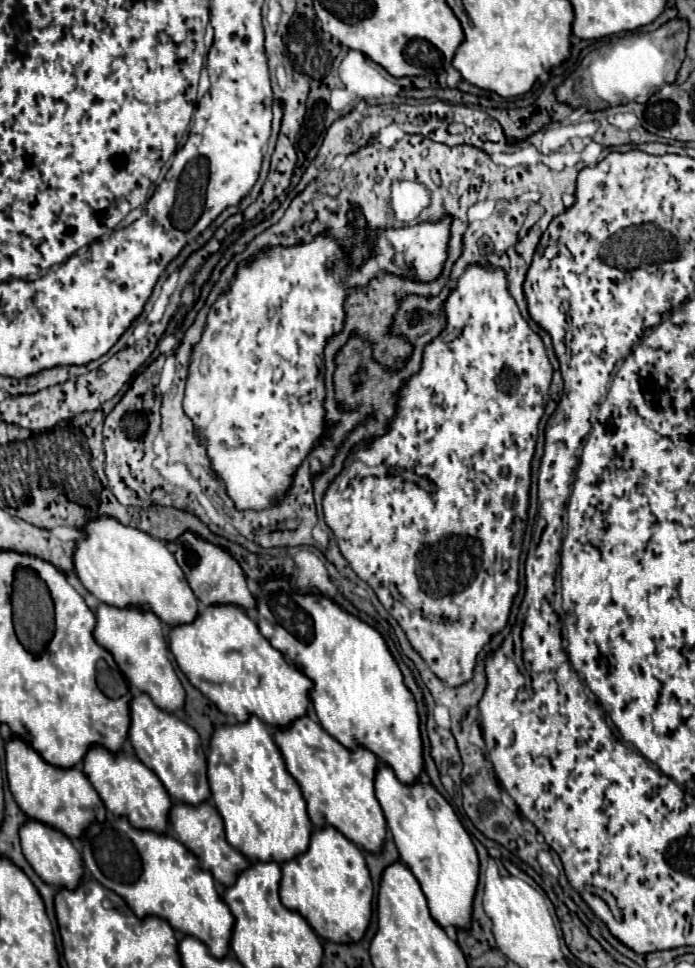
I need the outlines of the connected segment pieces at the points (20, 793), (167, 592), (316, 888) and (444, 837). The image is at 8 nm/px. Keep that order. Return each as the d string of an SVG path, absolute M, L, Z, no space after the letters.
M18 736L8 738L4 748L8 788L26 816L38 818L40 822L62 830L68 838L82 834L82 830L94 822L94 818L106 818L106 808L82 770L48 764L24 738Z
M114 516L88 518L84 524L86 538L76 542L74 572L88 592L110 606L146 606L154 610L168 626L170 622L192 622L198 614L198 602L186 582L184 572L168 552L164 542L140 528L124 526Z
M332 826L314 828L308 850L282 864L282 904L300 912L316 934L332 942L358 942L364 936L372 914L372 892L362 852Z
M380 764L376 770L376 798L384 810L400 860L420 882L432 918L440 926L470 926L472 900L478 884L478 854L452 806L432 782L426 782L426 786L420 780L402 784L386 764Z

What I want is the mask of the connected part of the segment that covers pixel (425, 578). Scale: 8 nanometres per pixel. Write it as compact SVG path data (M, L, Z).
M470 264L464 274L458 278L456 286L450 290L448 298L440 308L446 328L424 346L422 352L422 368L414 376L410 376L400 390L396 392L396 414L388 420L388 430L384 436L374 440L362 442L362 460L368 458L370 464L384 464L394 470L412 470L424 478L422 484L404 480L400 474L386 474L386 476L356 476L348 480L344 490L332 490L332 486L324 494L324 520L328 528L334 532L338 548L342 556L350 562L352 570L376 592L378 600L384 608L398 620L402 630L406 632L410 644L418 654L424 658L428 668L448 686L462 686L472 678L476 658L480 650L490 642L494 634L504 630L508 624L514 596L518 594L518 560L524 540L524 528L528 520L528 506L530 506L530 464L536 452L538 440L538 424L544 416L544 408L548 404L548 388L552 382L552 364L548 360L546 348L542 338L528 326L522 318L516 300L508 290L508 278L502 268L492 268L490 264Z

